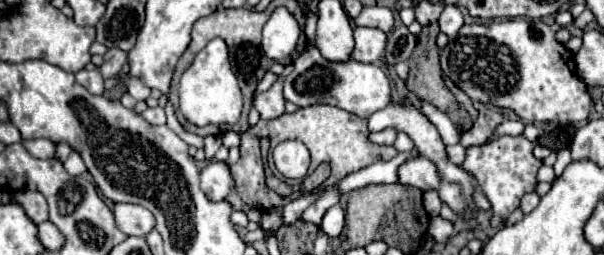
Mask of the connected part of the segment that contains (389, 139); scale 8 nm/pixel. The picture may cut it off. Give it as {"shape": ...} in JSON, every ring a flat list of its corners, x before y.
{"shape":[[387,128,383,132,377,132,377,134,369,134,369,140,375,142,375,144,393,144,395,142,395,136,397,132,393,128]]}

